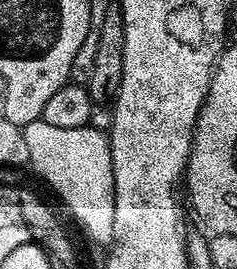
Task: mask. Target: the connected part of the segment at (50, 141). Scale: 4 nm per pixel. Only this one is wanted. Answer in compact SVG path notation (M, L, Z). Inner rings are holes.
M35 121L23 127L29 153L28 165L37 169L37 174L65 201L73 218L85 229L85 234L93 242L108 247L113 241L115 224L115 192L113 191L113 165L109 136L104 129L93 130L92 125L83 128L55 128L43 121Z

